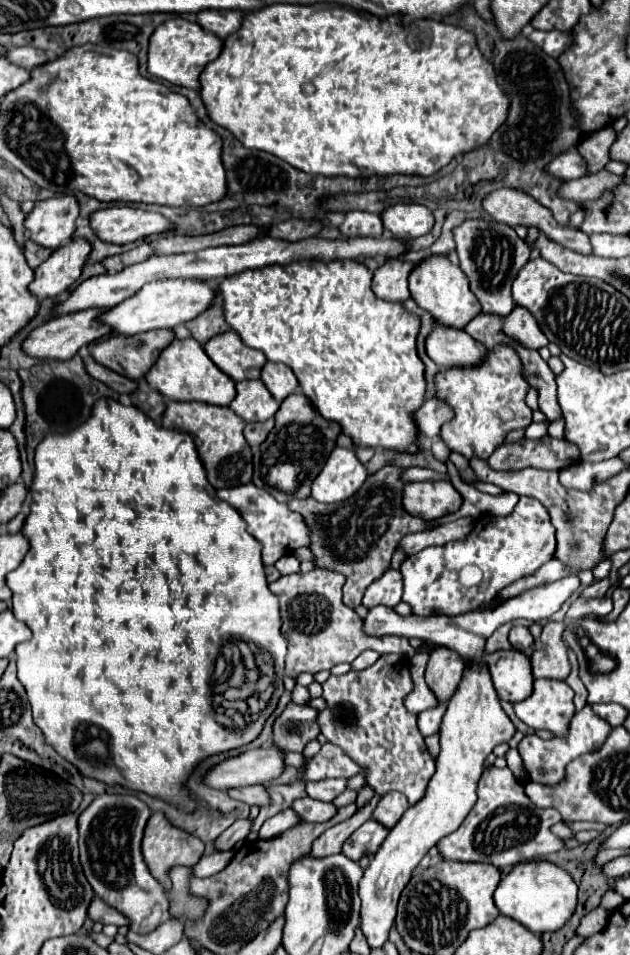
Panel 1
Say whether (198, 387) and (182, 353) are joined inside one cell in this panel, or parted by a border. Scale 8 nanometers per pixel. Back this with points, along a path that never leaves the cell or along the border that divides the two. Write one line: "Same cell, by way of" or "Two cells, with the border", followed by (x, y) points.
Same cell, by way of (191, 369)

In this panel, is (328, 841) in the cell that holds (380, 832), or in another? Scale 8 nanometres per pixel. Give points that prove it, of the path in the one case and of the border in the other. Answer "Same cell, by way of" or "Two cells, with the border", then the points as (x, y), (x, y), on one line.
Two cells, with the border (342, 853), (343, 844), (349, 839), (349, 836), (352, 836), (353, 832), (356, 832), (357, 828), (361, 827), (361, 824), (372, 819)

